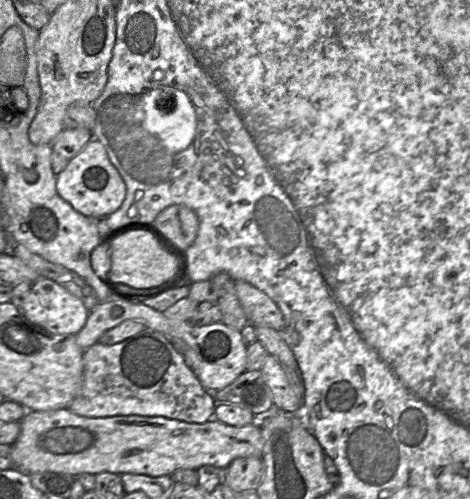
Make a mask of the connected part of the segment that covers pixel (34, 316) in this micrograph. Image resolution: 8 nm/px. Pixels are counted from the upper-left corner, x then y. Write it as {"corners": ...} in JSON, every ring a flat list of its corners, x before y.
{"corners":[[40,278,31,285,21,312,31,323,52,334,61,335,76,335,84,327,89,315,89,311,79,298,47,278]]}

